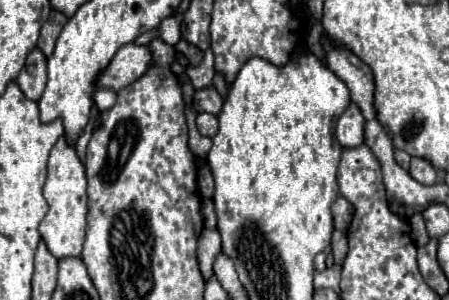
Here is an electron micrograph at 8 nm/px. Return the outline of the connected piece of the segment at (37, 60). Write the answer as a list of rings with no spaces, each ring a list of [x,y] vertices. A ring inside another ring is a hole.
[[[38,47],[28,55],[16,83],[28,99],[38,101],[42,97],[42,91],[46,87],[46,55]]]

